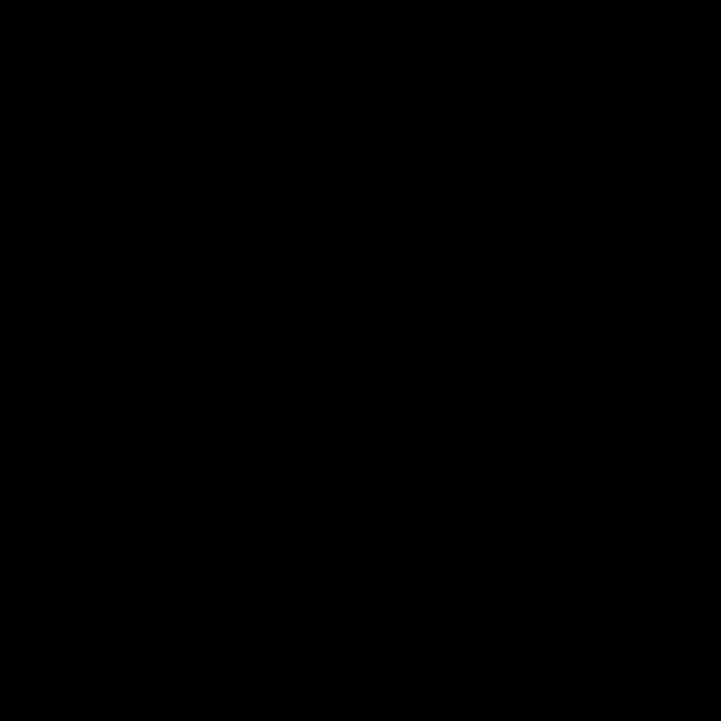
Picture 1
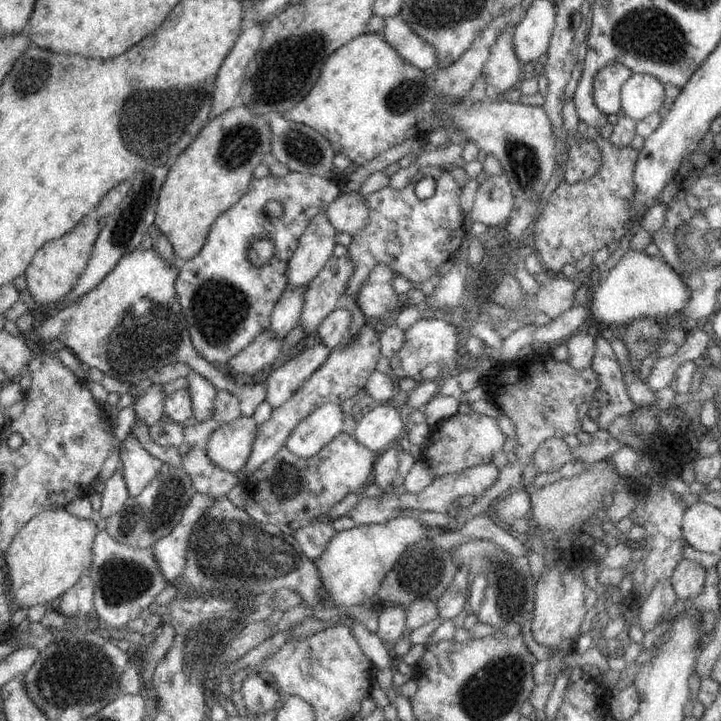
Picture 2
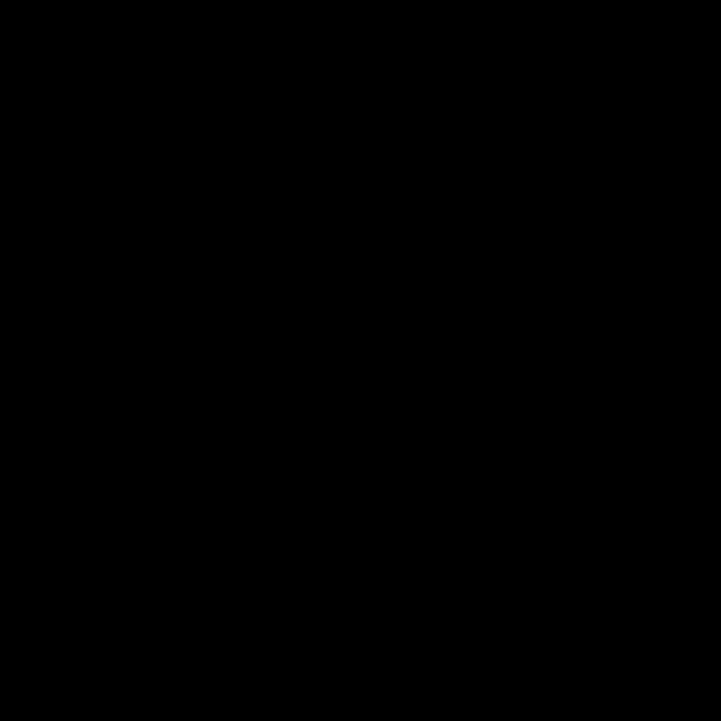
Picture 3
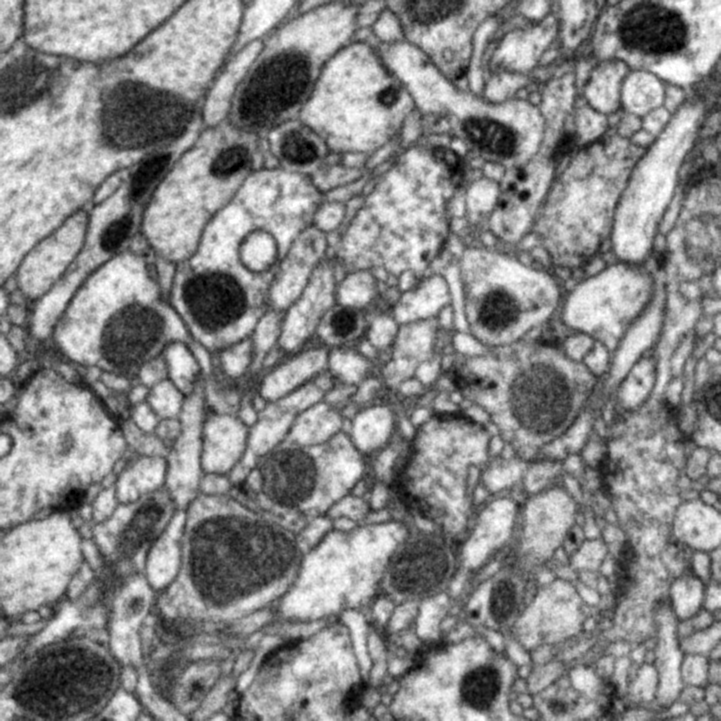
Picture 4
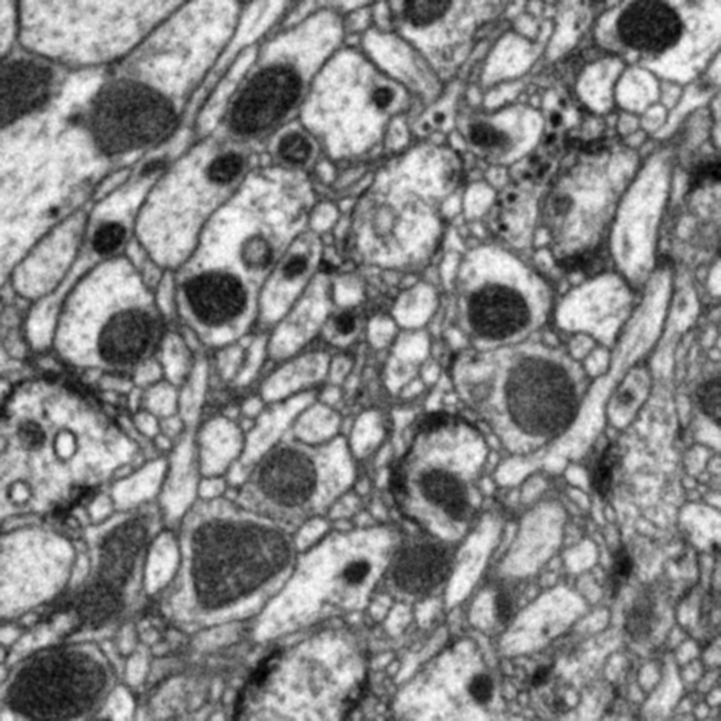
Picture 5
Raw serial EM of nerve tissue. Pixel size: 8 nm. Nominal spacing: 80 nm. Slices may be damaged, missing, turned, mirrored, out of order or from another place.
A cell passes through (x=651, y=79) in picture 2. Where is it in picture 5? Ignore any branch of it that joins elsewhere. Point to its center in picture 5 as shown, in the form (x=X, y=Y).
(x=636, y=90)

